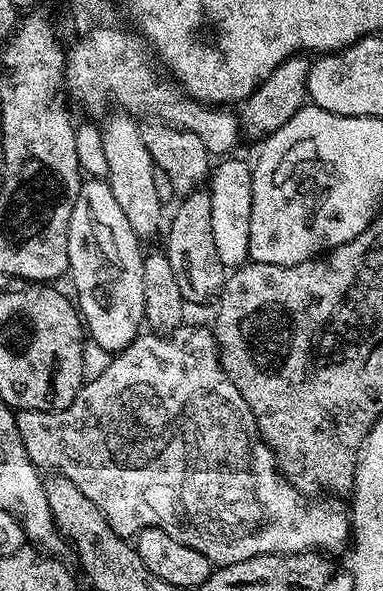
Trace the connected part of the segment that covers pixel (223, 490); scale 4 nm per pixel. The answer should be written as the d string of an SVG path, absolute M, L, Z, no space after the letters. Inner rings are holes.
M183 323L176 331L165 335L153 331L143 332L127 349L123 349L108 363L108 368L101 375L96 375L96 379L86 381L79 389L76 399L68 403L68 407L51 413L35 409L21 410L17 414L18 434L28 451L28 459L40 471L56 471L57 476L70 480L100 509L110 526L118 533L127 532L127 517L128 520L135 521L135 526L153 527L170 533L172 539L184 543L184 547L192 547L192 551L200 551L200 555L204 555L215 566L240 563L244 559L252 559L269 553L317 551L335 555L334 553L340 552L342 548L345 550L352 537L352 526L347 508L336 502L339 501L336 499L308 499L307 494L301 493L294 484L280 475L274 452L266 446L262 436L258 434L256 419L248 403L244 403L244 395L236 391L236 383L232 383L232 379L228 379L228 375L222 370L222 362L218 360L218 344L213 332L207 326L205 329L202 325L190 324Z

